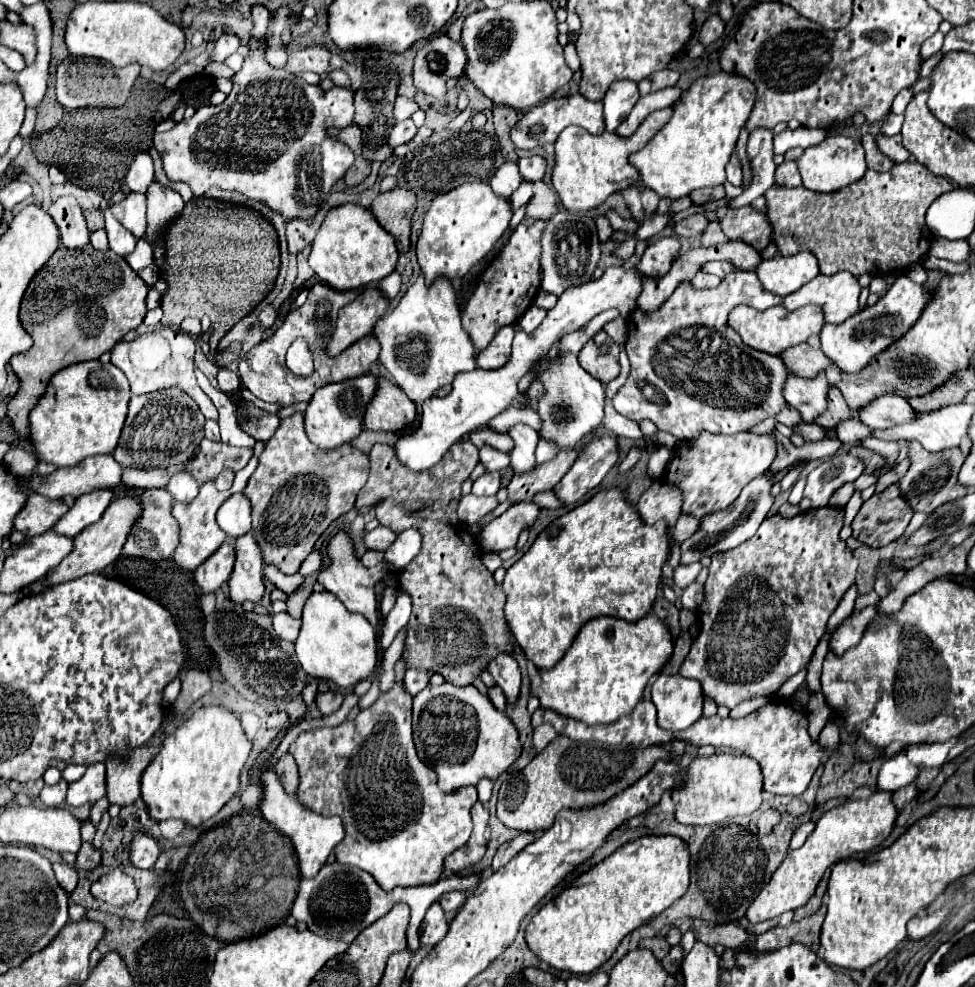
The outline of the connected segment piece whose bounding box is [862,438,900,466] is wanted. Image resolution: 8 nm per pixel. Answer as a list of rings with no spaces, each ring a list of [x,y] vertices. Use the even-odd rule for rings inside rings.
[[[864,438],[862,440],[862,446],[882,454],[885,458],[885,466],[892,466],[900,454],[900,444],[898,442],[884,442],[884,440],[878,440],[878,438]]]

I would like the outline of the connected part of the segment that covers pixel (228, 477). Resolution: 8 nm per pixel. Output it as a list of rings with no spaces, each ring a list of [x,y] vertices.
[[[224,470],[220,472],[220,476],[216,478],[216,490],[230,490],[232,488],[232,482],[234,482],[234,472],[232,470]]]

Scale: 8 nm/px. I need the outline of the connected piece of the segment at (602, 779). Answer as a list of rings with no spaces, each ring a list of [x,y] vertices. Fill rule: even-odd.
[[[556,736],[536,758],[524,768],[510,774],[498,792],[498,818],[522,832],[548,830],[560,810],[584,810],[608,802],[618,792],[624,792],[644,774],[652,770],[658,760],[672,760],[672,754],[652,744],[648,748],[632,748],[628,744],[596,744],[574,742],[566,736]],[[522,776],[526,780],[526,796],[522,800]]]

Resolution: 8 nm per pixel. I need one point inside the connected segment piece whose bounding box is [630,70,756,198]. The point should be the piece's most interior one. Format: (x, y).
(691, 151)

